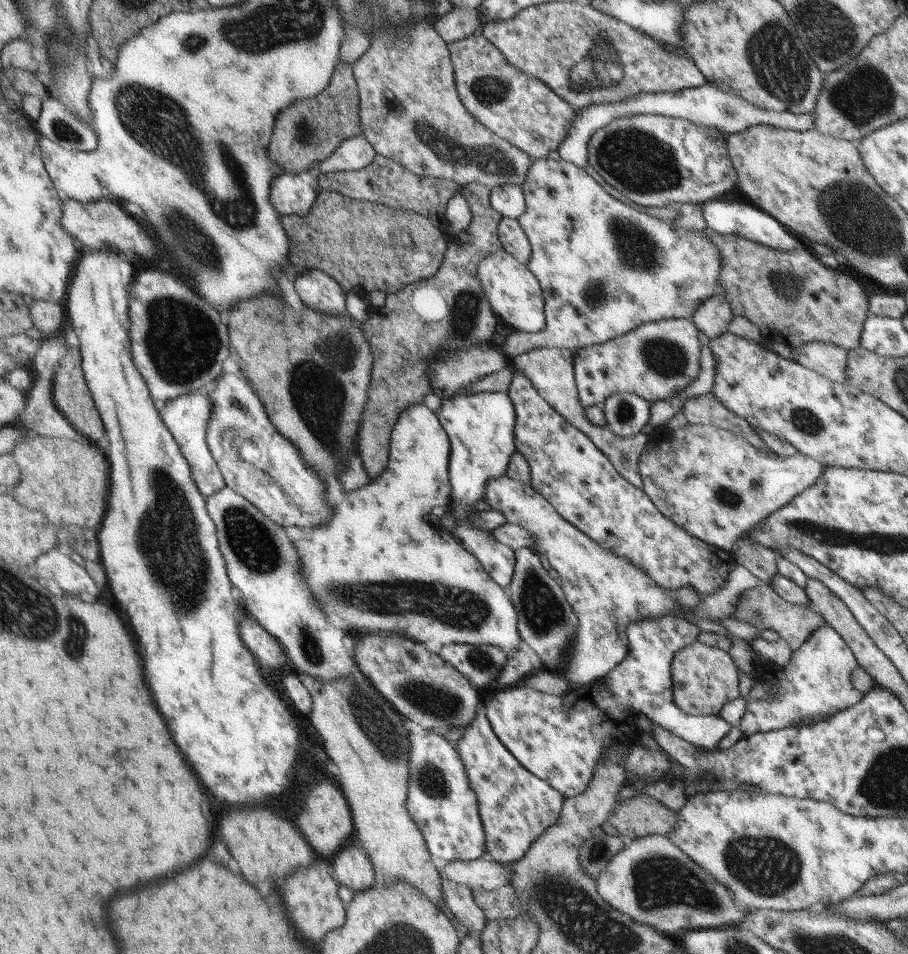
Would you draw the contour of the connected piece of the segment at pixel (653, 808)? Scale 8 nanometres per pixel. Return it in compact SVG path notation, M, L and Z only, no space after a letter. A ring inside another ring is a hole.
M634 795L617 804L612 818L607 820L609 824L618 830L620 836L627 841L646 835L666 835L675 827L677 812L666 808L660 801L654 800L648 795Z

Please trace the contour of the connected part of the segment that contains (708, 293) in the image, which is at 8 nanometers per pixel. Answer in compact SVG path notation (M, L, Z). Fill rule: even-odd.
M562 159L532 160L521 187L525 211L518 222L531 244L528 268L534 272L541 288L546 288L545 316L550 316L550 328L537 333L516 331L505 336L502 348L488 341L469 350L438 352L429 379L433 381L434 394L442 398L462 393L465 387L498 372L516 355L534 347L565 348L576 354L582 347L606 343L642 323L692 318L693 312L716 294L719 287L724 263L721 249L709 240L709 229L685 229L675 221L658 219L634 204L623 203L590 170Z

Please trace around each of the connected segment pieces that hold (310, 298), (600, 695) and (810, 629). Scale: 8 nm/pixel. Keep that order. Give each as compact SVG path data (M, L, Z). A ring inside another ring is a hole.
M312 269L301 272L294 285L306 305L331 315L348 314L345 288L326 271Z
M666 615L661 617L654 617L653 619L646 619L642 623L634 623L628 628L628 639L629 639L629 650L628 654L625 656L625 659L622 660L621 663L618 663L616 667L613 668L612 671L609 672L609 675L604 676L602 679L598 680L597 683L588 683L582 685L581 688L576 690L570 690L564 696L554 696L549 693L540 692L531 688L528 688L525 684L521 684L520 686L514 686L512 689L500 689L499 691L492 691L487 694L487 697L484 700L484 708L487 716L489 717L490 724L493 727L493 731L497 733L497 736L502 740L505 744L505 747L509 749L515 757L531 773L534 773L534 776L540 777L543 781L546 781L546 784L552 785L559 793L561 793L562 798L578 796L582 795L586 792L587 788L592 784L592 780L594 780L594 776L596 776L596 768L602 764L605 760L605 752L613 749L613 746L616 745L617 749L619 746L623 746L623 761L625 762L625 776L626 779L650 779L650 780L666 780L668 782L674 781L675 775L673 774L673 762L672 758L670 758L669 754L665 752L664 749L656 750L649 748L642 748L642 746L638 746L636 742L636 736L638 733L636 726L636 717L639 714L644 714L646 718L650 718L650 720L655 724L660 724L662 728L669 730L674 736L678 738L684 739L686 742L693 744L698 748L705 748L706 751L714 751L717 748L718 742L724 738L730 732L731 724L728 724L726 720L724 720L720 715L718 716L698 716L698 715L690 715L682 708L678 708L676 704L676 700L674 700L674 692L673 692L673 664L674 664L674 655L677 654L681 648L692 644L697 640L698 634L700 634L702 630L696 623L692 623L684 618L681 618L677 615Z
M758 584L749 588L740 596L737 604L737 611L734 616L736 620L744 620L758 630L770 629L778 633L779 638L786 640L793 652L796 652L811 636L812 633L822 625L826 624L823 616L818 613L811 605L790 604L778 597L769 590L768 584Z

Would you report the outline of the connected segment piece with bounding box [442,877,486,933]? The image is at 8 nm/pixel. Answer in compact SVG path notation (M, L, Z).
M442 877L444 902L450 908L459 924L468 928L470 932L481 932L486 924L485 911L474 904L468 885L454 882Z

